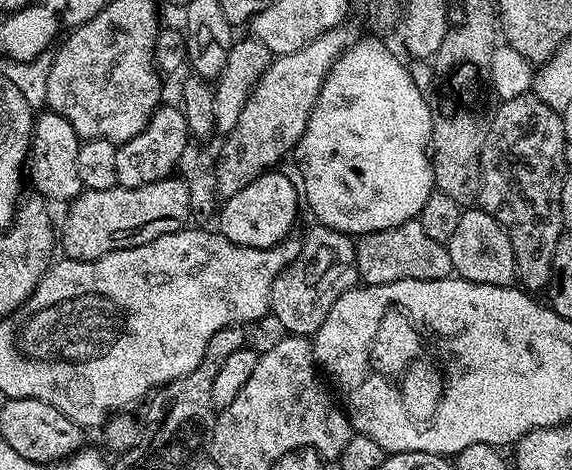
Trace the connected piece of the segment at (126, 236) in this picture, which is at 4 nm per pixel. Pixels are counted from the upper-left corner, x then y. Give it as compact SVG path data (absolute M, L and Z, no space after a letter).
M175 174L149 186L84 190L70 201L67 210L63 228L61 224L61 252L69 260L96 260L110 252L141 246L161 234L179 232L192 219L189 189Z

